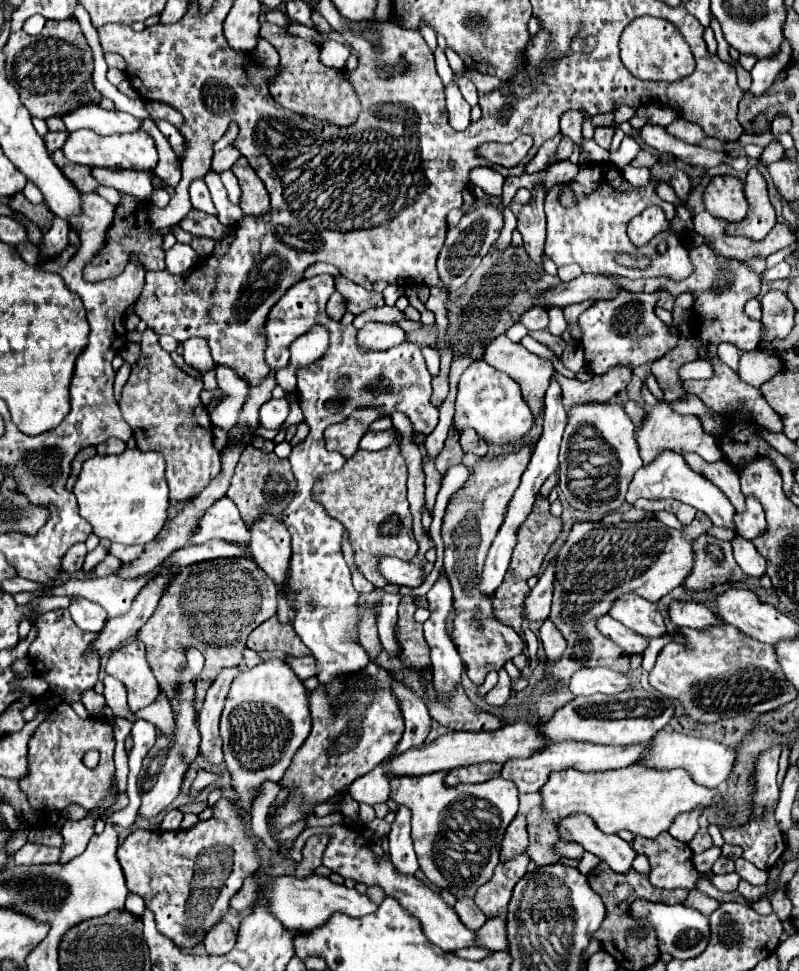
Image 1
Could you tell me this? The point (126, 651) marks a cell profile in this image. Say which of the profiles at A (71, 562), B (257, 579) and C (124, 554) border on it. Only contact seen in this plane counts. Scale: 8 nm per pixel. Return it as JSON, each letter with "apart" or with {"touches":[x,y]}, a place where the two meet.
{"A":"apart","B":{"touches":[148,663]},"C":"apart"}

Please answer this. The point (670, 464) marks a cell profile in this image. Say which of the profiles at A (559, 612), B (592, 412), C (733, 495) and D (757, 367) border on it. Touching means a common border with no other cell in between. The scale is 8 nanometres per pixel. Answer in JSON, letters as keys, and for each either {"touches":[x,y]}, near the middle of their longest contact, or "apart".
{"A":{"touches":[706,516]},"B":{"touches":[630,482]},"C":{"touches":[708,480]},"D":"apart"}

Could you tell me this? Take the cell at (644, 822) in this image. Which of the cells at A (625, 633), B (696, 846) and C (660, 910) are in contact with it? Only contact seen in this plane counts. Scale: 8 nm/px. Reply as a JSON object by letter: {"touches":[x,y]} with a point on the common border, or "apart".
{"A":"apart","B":"apart","C":"apart"}

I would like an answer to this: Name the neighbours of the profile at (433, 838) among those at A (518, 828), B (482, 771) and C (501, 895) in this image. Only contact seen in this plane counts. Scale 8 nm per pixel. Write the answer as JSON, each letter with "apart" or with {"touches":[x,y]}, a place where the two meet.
{"A":{"touches":[503,835]},"B":{"touches":[468,783]},"C":{"touches":[487,880]}}

